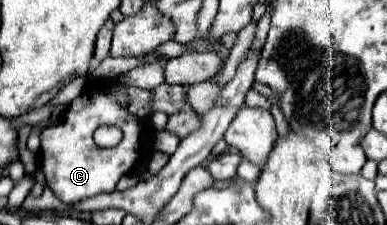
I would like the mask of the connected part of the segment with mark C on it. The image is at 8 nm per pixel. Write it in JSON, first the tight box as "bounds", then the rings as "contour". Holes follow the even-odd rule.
{"bounds":[40,90,148,204],"contour":[[[88,90],[86,94],[74,98],[64,120],[42,130],[40,140],[40,170],[44,172],[50,190],[64,204],[74,204],[104,192],[114,192],[116,182],[136,166],[148,148],[148,136],[138,116],[132,116],[132,112],[118,104],[110,90]],[[102,124],[114,124],[124,132],[124,138],[118,146],[98,148],[94,144],[92,134]]]}

